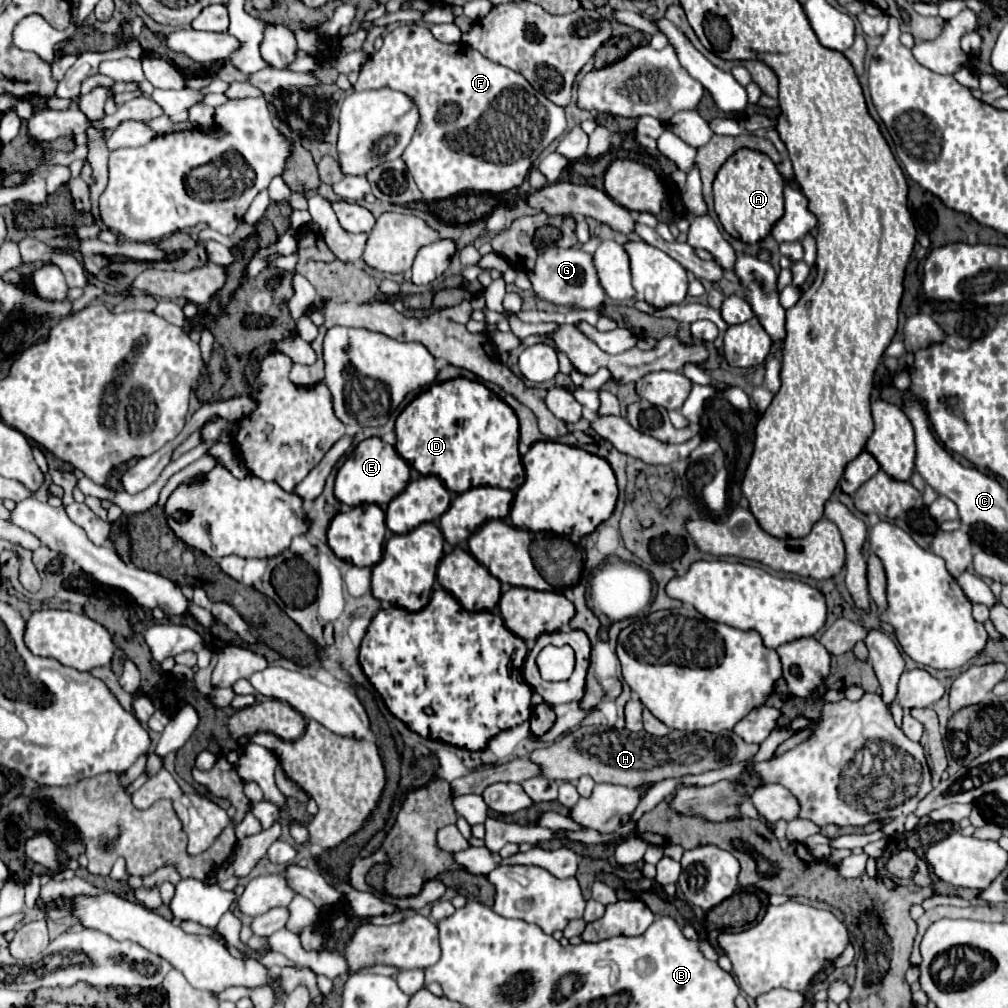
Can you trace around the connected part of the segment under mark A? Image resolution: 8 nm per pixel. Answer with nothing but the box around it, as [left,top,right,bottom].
[714,149,784,245]

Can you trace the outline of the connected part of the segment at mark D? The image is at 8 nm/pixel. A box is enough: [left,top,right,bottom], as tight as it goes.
[396,379,524,493]

